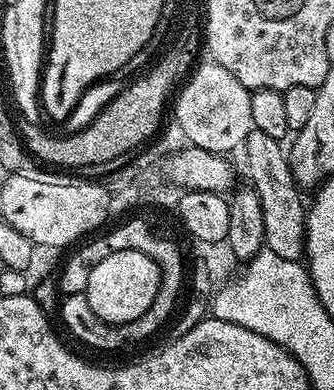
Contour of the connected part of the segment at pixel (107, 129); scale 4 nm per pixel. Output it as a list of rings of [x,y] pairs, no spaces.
[[[184,47],[184,51],[176,51],[176,55],[172,55],[164,67],[153,71],[148,79],[137,74],[133,83],[124,85],[121,92],[85,128],[72,134],[51,135],[43,131],[40,123],[25,122],[18,131],[23,148],[34,160],[41,164],[49,163],[52,167],[100,167],[103,163],[112,163],[130,154],[135,147],[140,149],[148,143],[147,139],[159,129],[164,119],[164,106],[167,103],[169,106],[178,84],[193,67],[188,62],[188,47]]]

